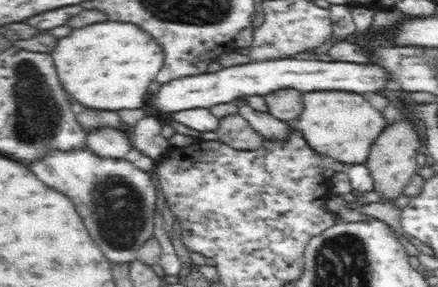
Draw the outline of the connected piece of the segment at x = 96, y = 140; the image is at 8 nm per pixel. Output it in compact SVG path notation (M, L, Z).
M97 126L86 131L86 139L88 148L105 158L123 159L133 147L126 127Z

